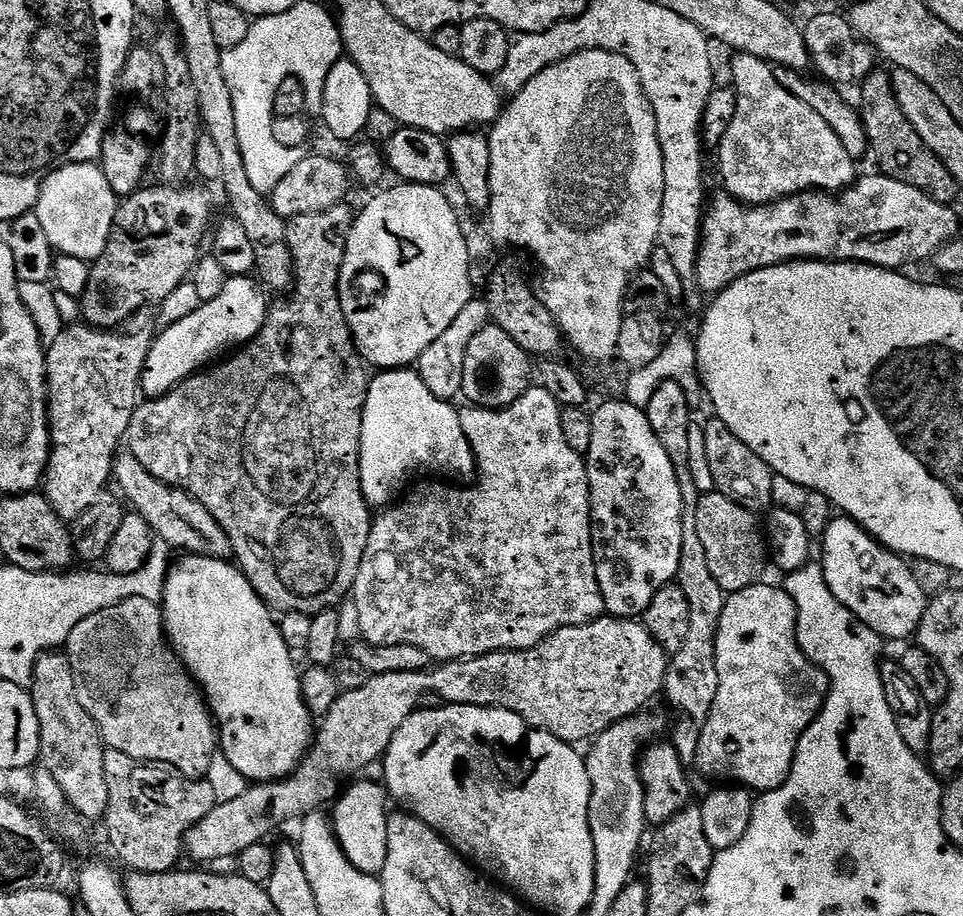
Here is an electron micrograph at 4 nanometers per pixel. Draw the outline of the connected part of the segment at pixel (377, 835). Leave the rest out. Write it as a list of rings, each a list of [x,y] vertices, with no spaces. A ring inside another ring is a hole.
[[[363,780],[349,783],[339,793],[334,804],[336,809],[332,812],[332,820],[330,819],[330,827],[336,833],[336,840],[340,843],[341,851],[346,854],[346,858],[355,868],[363,872],[379,874],[386,866],[390,809],[384,805],[385,789],[379,783],[376,785]],[[360,782],[361,784],[356,784]]]

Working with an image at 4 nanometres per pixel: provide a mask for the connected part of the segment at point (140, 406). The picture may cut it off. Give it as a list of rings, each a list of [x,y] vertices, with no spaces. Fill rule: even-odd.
[[[347,203],[336,204],[330,210],[322,210],[318,214],[296,216],[287,221],[286,242],[292,255],[294,273],[294,290],[287,293],[288,300],[273,303],[268,309],[268,317],[264,319],[262,330],[253,340],[249,340],[235,354],[221,359],[215,366],[201,370],[189,380],[183,380],[177,388],[170,389],[164,396],[145,399],[137,403],[134,418],[130,418],[126,448],[154,478],[170,487],[180,488],[202,504],[217,520],[218,526],[229,539],[231,555],[241,572],[248,568],[248,530],[254,520],[298,520],[298,506],[290,504],[292,496],[324,496],[324,498],[363,498],[360,485],[360,431],[362,430],[362,414],[370,383],[370,372],[366,367],[360,351],[348,329],[346,316],[343,314],[342,302],[339,300],[339,274],[344,258],[344,247],[348,244],[348,231],[352,229],[354,212],[348,209]],[[320,428],[320,472],[316,472],[316,444],[312,444],[312,432]]]

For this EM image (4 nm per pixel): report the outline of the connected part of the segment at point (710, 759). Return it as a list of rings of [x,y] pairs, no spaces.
[[[767,582],[729,595],[716,631],[718,694],[704,720],[694,761],[704,776],[717,776],[720,782],[743,786],[763,794],[782,786],[792,769],[800,735],[816,719],[827,698],[829,681],[823,670],[809,660],[796,638],[796,608],[783,587],[771,588]]]

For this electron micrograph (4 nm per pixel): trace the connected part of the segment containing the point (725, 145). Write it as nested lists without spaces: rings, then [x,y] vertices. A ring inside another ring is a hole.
[[[745,52],[731,58],[736,109],[733,110],[732,121],[720,140],[720,176],[724,179],[723,191],[727,195],[744,204],[772,204],[787,196],[797,196],[799,192],[819,190],[836,194],[857,179],[857,161],[846,150],[846,146],[842,146],[838,134],[830,130],[822,114],[810,110],[806,102],[802,102],[780,85],[773,65]]]

